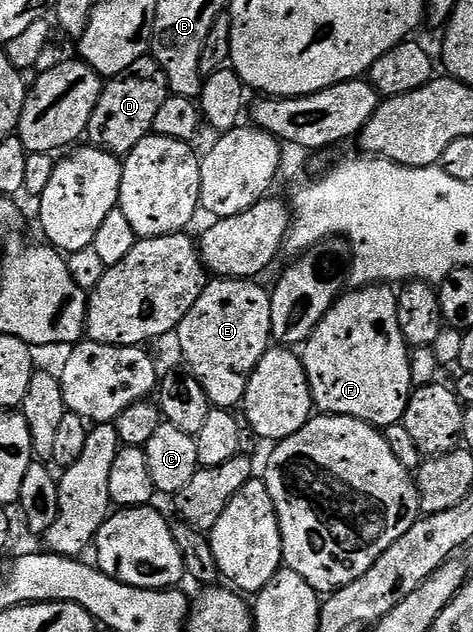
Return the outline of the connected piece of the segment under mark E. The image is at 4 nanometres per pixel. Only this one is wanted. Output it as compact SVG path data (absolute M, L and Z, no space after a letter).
M214 278L207 283L206 288L196 298L196 306L184 314L176 329L178 336L178 348L186 359L185 367L204 386L204 394L208 394L211 405L214 408L234 410L241 405L248 378L252 378L252 370L264 358L264 354L272 347L272 302L270 292L258 285L257 279L228 280L225 278Z

